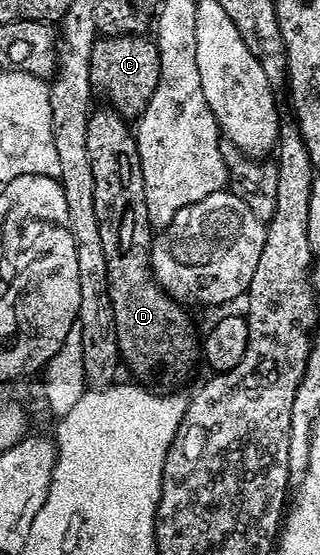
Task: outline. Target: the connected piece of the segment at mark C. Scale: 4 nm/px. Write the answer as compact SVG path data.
M121 34L118 37L98 36L91 47L89 78L94 90L106 97L108 104L126 119L136 118L155 95L161 74L161 56L152 36Z

